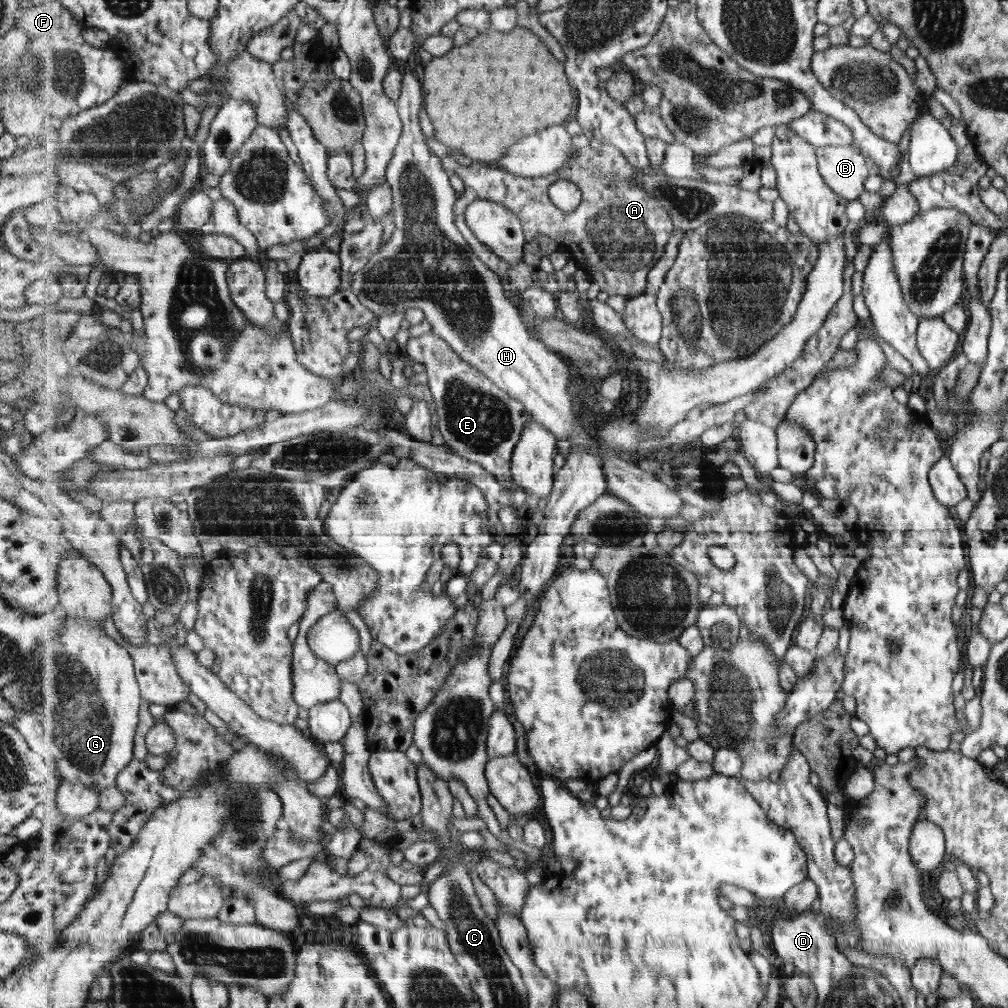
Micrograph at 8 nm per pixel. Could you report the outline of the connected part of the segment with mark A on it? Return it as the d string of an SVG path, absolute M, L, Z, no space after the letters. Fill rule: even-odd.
M590 145L575 148L573 159L565 163L562 170L549 176L517 176L503 170L501 167L489 168L485 162L477 161L471 166L463 166L451 157L443 157L443 165L447 173L456 173L463 179L466 186L465 195L456 205L456 216L465 214L468 205L477 199L494 201L509 208L519 220L523 222L523 232L526 234L526 241L533 241L537 236L553 237L559 246L564 246L576 262L577 268L585 271L591 282L601 285L603 291L609 296L623 295L628 298L635 298L647 292L647 274L658 264L658 261L667 251L667 244L675 235L675 222L670 213L648 194L643 185L635 183L635 168L629 164L629 160L623 154L622 149L616 145L603 148L591 148ZM557 181L574 182L581 189L582 204L578 212L568 214L560 210L552 201L549 195L549 188Z

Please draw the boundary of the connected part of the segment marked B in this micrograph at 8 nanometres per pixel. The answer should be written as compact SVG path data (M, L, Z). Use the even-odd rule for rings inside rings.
M827 146L819 147L817 152L819 170L834 192L849 201L858 200L866 192L863 184L869 178L871 168L870 158L862 150L857 150L855 146Z

